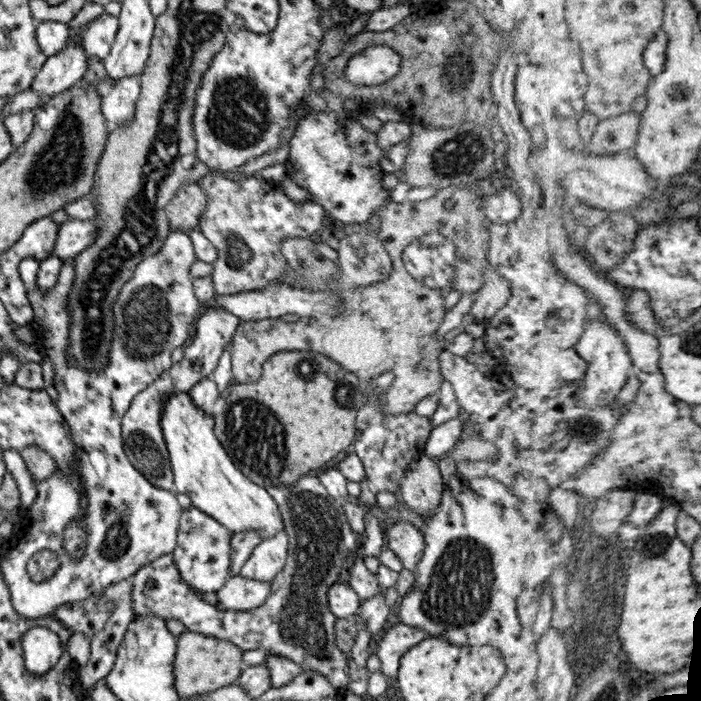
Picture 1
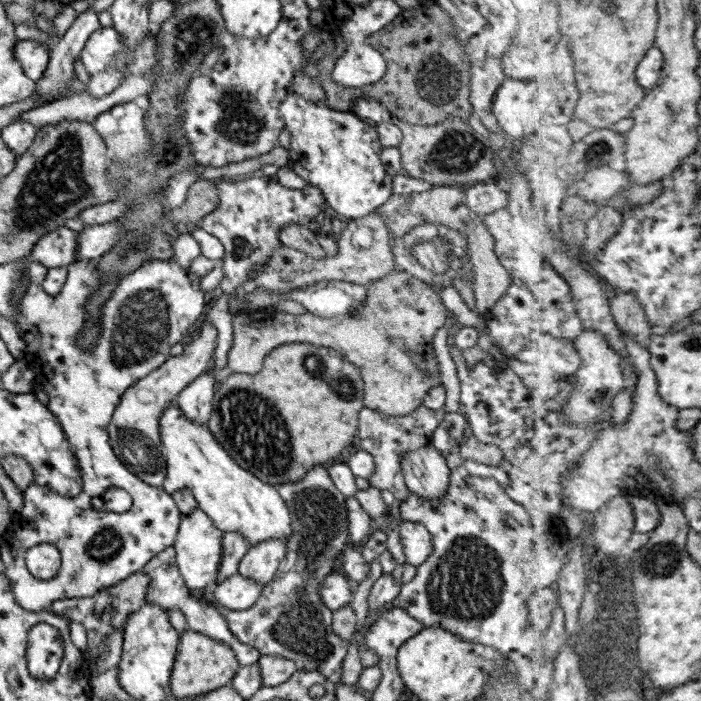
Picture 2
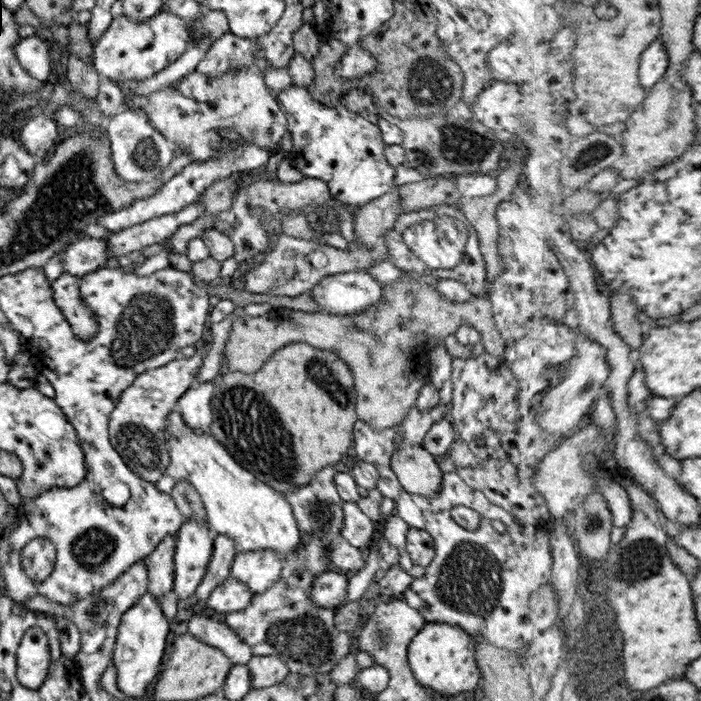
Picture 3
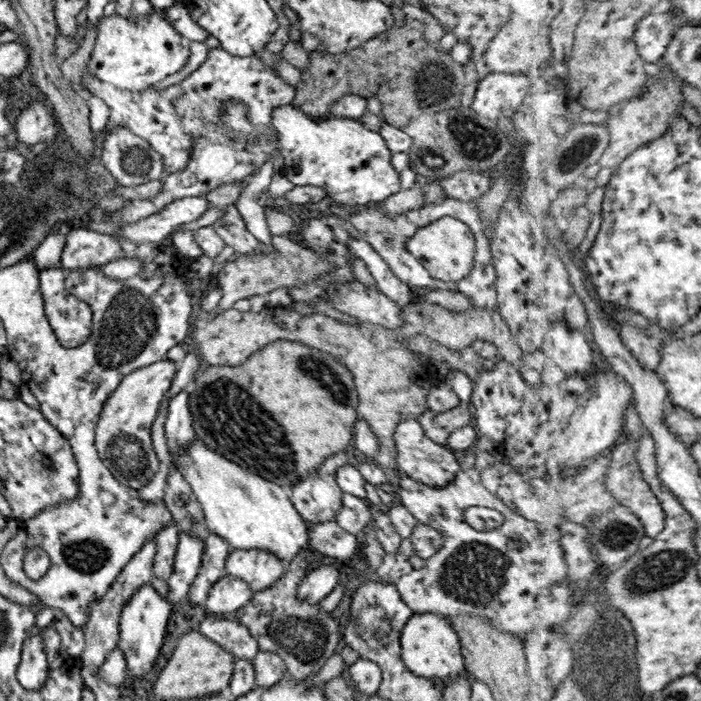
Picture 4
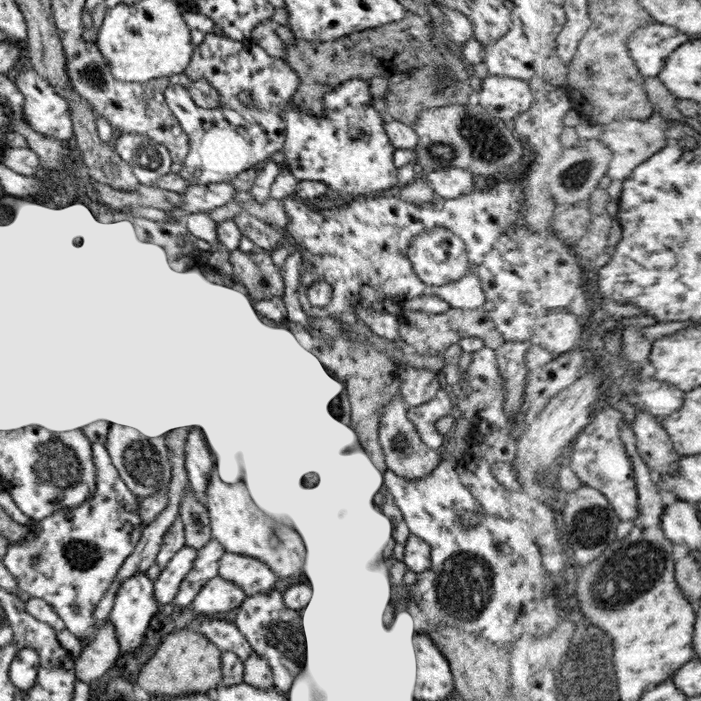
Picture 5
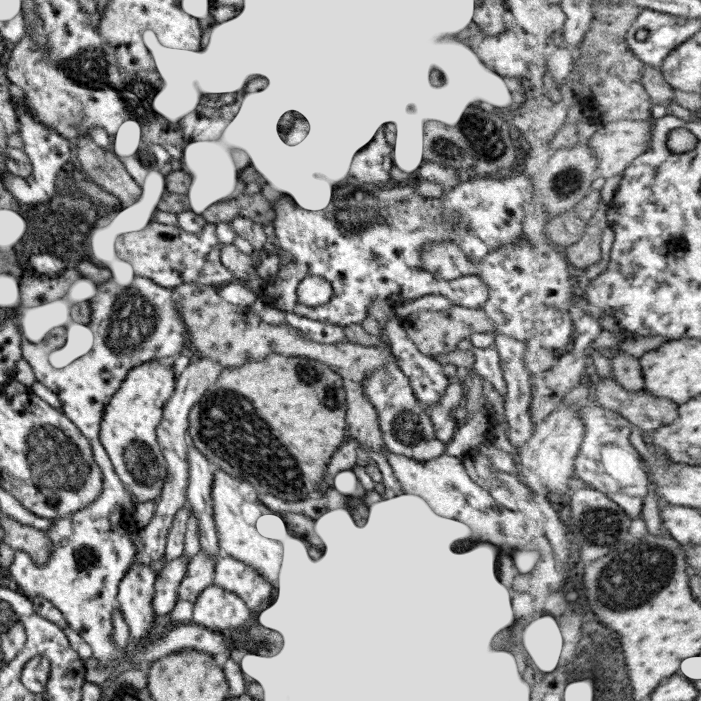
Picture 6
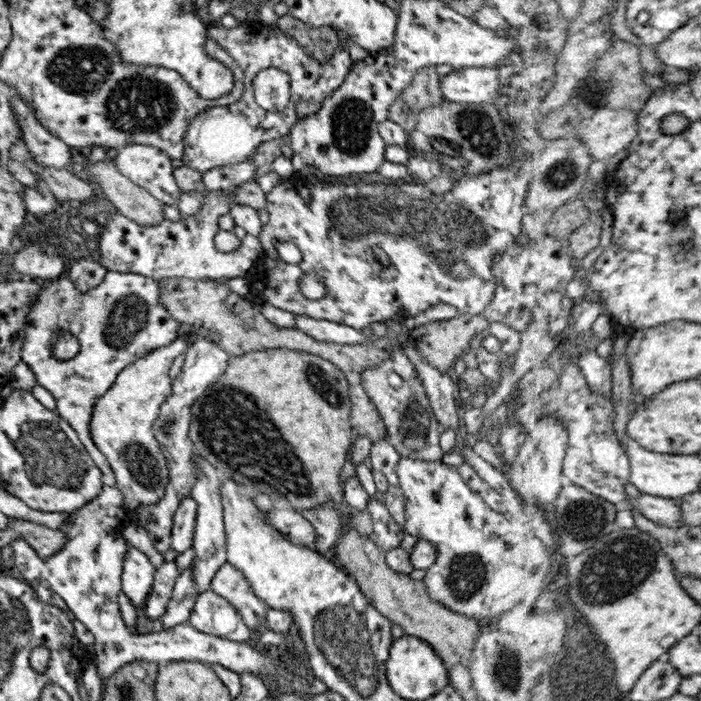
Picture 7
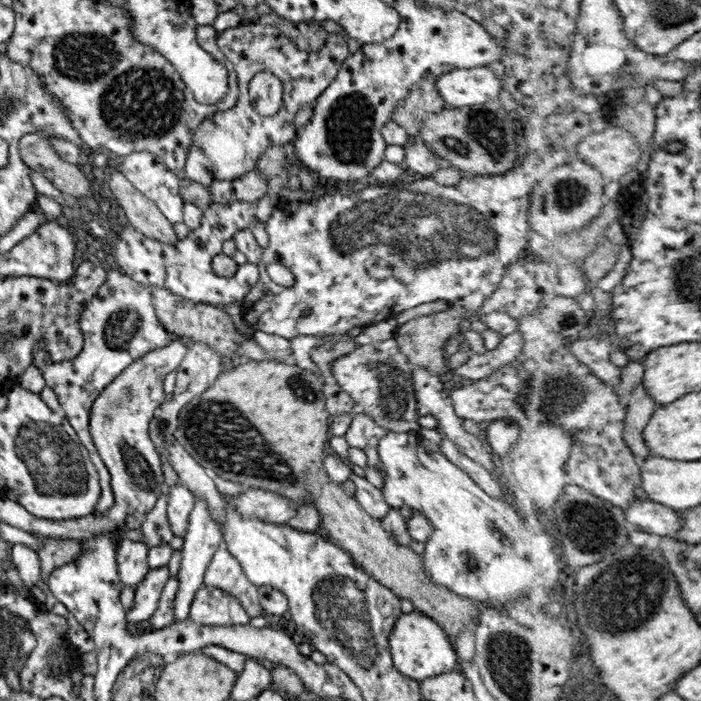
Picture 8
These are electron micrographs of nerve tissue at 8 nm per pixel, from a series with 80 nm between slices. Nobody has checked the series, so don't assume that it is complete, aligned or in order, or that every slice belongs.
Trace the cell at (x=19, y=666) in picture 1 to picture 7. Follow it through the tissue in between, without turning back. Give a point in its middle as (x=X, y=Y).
(x=0, y=625)

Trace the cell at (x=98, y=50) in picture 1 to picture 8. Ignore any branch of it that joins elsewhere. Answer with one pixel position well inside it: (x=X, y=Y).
(x=160, y=11)

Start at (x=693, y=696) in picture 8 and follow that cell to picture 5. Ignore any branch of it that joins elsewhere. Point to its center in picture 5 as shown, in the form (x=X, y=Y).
(x=697, y=678)

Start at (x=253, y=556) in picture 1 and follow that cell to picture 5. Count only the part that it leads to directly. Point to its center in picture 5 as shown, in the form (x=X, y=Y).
(x=252, y=575)

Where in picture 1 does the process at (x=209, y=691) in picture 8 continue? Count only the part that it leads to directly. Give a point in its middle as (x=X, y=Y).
(x=201, y=663)

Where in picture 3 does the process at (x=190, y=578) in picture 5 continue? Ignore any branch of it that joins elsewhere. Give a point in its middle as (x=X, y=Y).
(x=224, y=551)

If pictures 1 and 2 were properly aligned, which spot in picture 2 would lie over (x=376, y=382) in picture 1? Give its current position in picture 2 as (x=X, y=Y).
(x=382, y=376)

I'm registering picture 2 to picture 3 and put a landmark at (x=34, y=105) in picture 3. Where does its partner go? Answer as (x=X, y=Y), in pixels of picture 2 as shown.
(x=21, y=103)

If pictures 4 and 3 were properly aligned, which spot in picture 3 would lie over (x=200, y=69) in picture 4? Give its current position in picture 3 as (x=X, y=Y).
(x=210, y=51)

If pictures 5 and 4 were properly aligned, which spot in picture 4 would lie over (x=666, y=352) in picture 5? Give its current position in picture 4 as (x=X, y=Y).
(x=671, y=369)

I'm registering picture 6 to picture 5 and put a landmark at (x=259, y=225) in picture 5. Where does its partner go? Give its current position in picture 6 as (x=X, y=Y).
(x=253, y=227)

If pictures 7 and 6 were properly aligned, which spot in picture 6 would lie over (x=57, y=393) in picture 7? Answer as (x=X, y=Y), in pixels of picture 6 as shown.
(x=64, y=393)

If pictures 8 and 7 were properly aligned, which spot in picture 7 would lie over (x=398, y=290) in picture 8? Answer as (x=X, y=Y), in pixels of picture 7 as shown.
(x=405, y=292)

